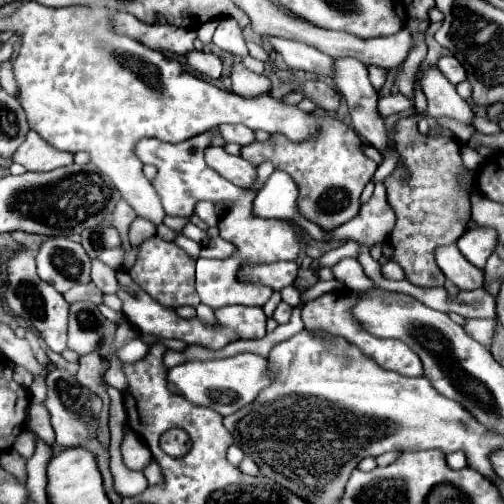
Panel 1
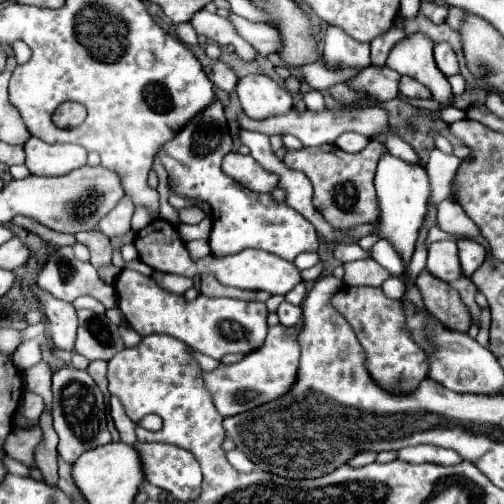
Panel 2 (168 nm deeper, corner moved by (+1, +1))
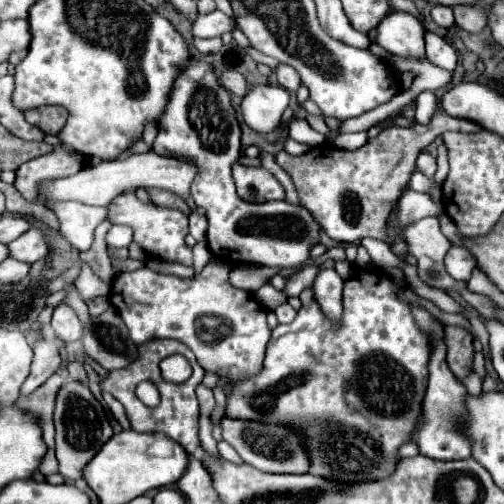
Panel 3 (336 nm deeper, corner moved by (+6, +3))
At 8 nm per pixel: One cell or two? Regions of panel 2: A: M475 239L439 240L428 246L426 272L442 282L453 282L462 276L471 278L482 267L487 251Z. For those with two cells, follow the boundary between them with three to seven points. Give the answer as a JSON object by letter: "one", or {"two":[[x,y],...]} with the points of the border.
{"A":{"two":[[458,241],[457,256],[462,275]]}}

